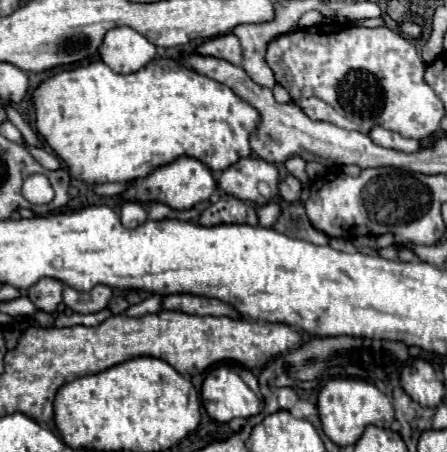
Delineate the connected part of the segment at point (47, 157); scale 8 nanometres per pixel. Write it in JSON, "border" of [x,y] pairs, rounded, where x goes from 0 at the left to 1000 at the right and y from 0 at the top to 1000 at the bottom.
{"border":[[[58,321],[63,325],[63,334],[103,369],[103,374],[112,374],[112,378],[130,378],[134,374],[134,352],[116,338],[116,334],[107,334],[107,330],[85,330],[85,325],[67,325],[67,321]]]}

